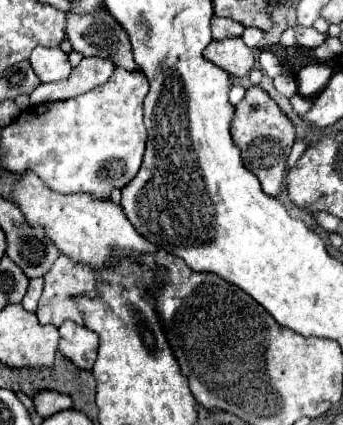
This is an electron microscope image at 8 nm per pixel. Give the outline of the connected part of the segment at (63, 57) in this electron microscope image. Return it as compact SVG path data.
M35 48L29 58L35 74L41 78L41 82L57 82L63 80L63 76L69 76L71 64L67 60L67 54L61 48Z

